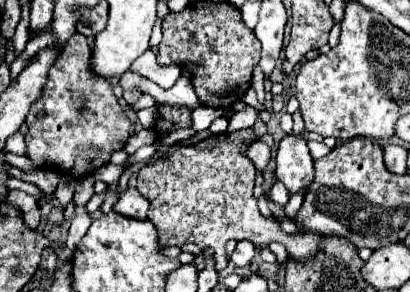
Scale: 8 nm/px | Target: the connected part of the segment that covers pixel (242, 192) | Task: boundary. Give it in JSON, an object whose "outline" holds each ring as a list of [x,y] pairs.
{"outline":[[[241,129],[227,135],[213,135],[197,145],[179,149],[169,159],[143,167],[137,173],[137,191],[149,199],[151,223],[159,231],[159,245],[185,245],[195,243],[201,249],[211,247],[215,251],[217,269],[225,269],[229,257],[225,245],[229,239],[249,239],[255,245],[267,247],[269,243],[281,243],[293,261],[309,261],[319,253],[321,237],[315,233],[287,235],[275,219],[267,219],[257,209],[253,197],[257,169],[251,159],[241,153],[243,143],[253,143],[255,131]]]}

